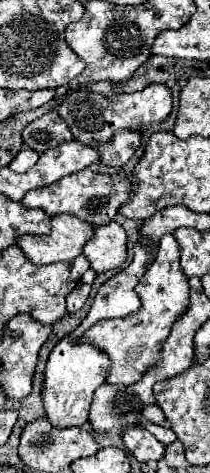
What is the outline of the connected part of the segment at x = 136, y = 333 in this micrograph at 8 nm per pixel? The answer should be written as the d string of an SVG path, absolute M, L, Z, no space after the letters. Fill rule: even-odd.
M166 234L160 240L154 260L150 262L148 270L140 278L140 282L136 284L136 294L142 302L138 312L132 312L124 318L100 320L82 334L82 342L88 342L88 344L96 346L98 350L102 350L104 354L108 354L110 362L112 362L112 370L110 370L106 382L110 382L110 384L126 384L128 386L128 384L136 382L138 378L142 378L144 370L148 370L148 366L156 364L160 346L162 346L164 338L168 338L168 330L172 328L176 318L188 308L188 298L190 298L188 278L184 276L184 272L180 268L180 252L178 252L178 246L176 246L176 240L172 238L172 234Z

